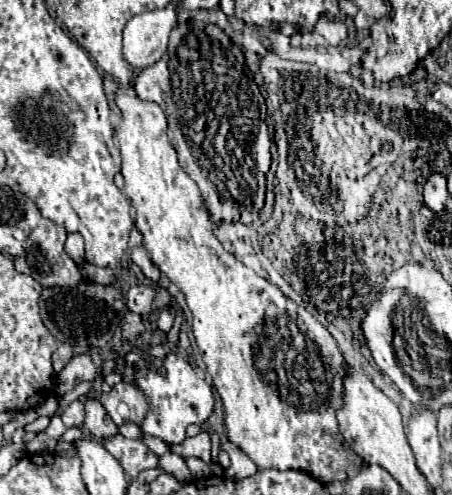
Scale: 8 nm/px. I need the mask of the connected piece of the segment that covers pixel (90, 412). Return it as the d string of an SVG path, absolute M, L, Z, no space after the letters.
M87 398L85 402L83 430L95 436L117 434L117 426L113 424L113 420L109 420L109 414L105 412L105 408L101 408L101 402L97 398Z

